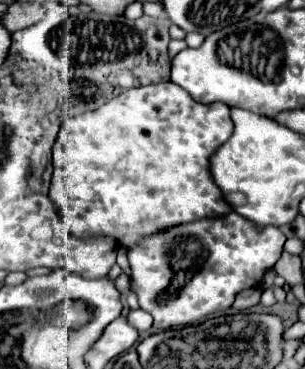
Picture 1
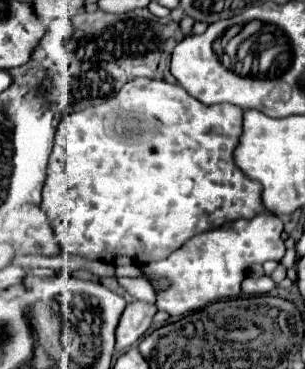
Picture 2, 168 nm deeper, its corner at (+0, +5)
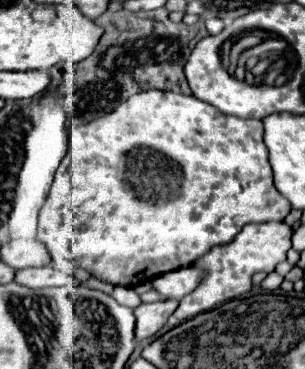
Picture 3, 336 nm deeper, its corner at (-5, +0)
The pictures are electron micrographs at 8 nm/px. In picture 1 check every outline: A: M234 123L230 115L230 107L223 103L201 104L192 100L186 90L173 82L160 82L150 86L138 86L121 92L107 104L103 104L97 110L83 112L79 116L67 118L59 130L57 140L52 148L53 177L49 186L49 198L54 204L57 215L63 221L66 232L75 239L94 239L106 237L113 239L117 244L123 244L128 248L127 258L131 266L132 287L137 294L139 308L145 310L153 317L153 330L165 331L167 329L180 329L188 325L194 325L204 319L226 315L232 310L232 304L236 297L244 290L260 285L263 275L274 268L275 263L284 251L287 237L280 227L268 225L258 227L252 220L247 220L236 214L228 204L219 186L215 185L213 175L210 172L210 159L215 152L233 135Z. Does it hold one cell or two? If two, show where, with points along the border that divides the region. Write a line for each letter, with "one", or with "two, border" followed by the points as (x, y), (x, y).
A: two, border (234, 211), (219, 217), (206, 217), (169, 227), (165, 231), (145, 236), (128, 249)

